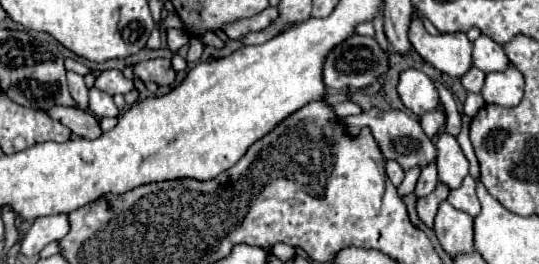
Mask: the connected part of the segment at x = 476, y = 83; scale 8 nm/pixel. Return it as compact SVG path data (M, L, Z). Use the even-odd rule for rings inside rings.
M471 67L465 75L461 75L461 85L471 93L479 93L483 87L483 81L485 81L485 73L475 67Z

